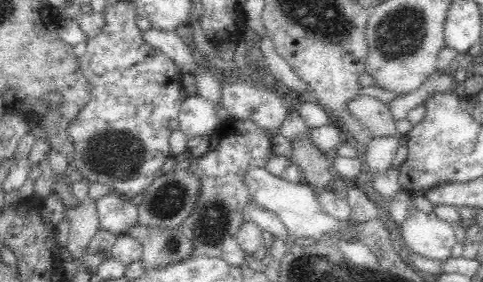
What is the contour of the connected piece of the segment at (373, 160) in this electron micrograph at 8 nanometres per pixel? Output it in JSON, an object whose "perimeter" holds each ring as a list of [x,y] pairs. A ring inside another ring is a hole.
{"perimeter":[[[397,132],[391,136],[377,136],[370,140],[365,156],[371,173],[391,168],[397,148],[405,143],[406,136]]]}

